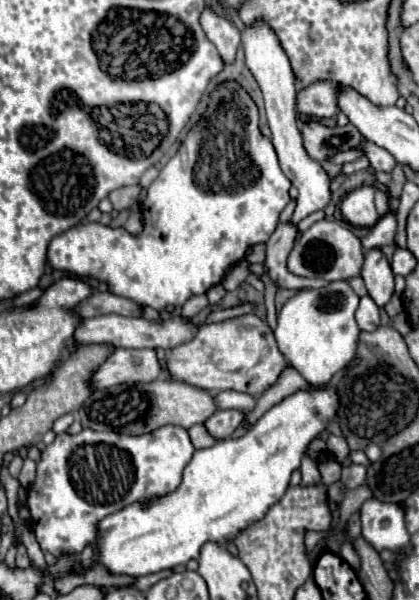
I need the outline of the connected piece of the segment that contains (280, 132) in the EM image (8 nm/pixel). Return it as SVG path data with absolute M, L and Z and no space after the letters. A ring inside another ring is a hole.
M255 20L251 26L243 28L241 42L243 42L243 50L245 50L247 68L251 70L251 74L255 76L255 80L263 92L267 122L271 128L271 142L275 146L281 170L291 180L291 184L299 190L299 206L295 206L295 212L291 216L291 222L297 224L299 218L305 218L311 212L327 208L327 204L331 200L331 190L329 190L331 180L329 180L327 172L321 168L321 164L315 162L313 158L309 158L309 154L303 148L303 138L297 128L297 122L295 122L297 120L295 76L293 76L289 58L287 58L285 50L281 48L273 28L269 28L269 24L265 24L265 20Z

